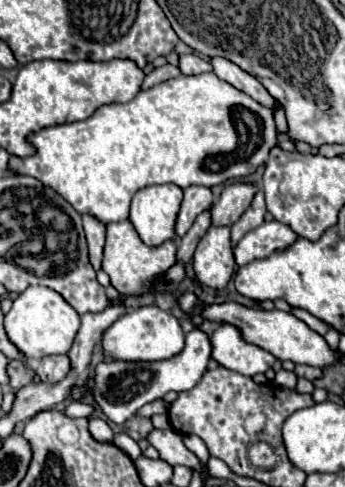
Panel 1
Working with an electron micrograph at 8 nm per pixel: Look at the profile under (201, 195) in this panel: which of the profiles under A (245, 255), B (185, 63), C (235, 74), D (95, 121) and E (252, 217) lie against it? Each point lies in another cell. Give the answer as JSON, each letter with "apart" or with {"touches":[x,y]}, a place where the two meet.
{"A":"apart","B":"apart","C":"apart","D":{"touches":[196,185]},"E":"apart"}

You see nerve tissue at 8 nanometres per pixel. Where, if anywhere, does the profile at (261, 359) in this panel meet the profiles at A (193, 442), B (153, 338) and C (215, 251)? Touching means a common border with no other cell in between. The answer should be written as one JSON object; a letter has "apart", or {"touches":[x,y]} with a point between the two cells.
{"A":"apart","B":"apart","C":"apart"}

